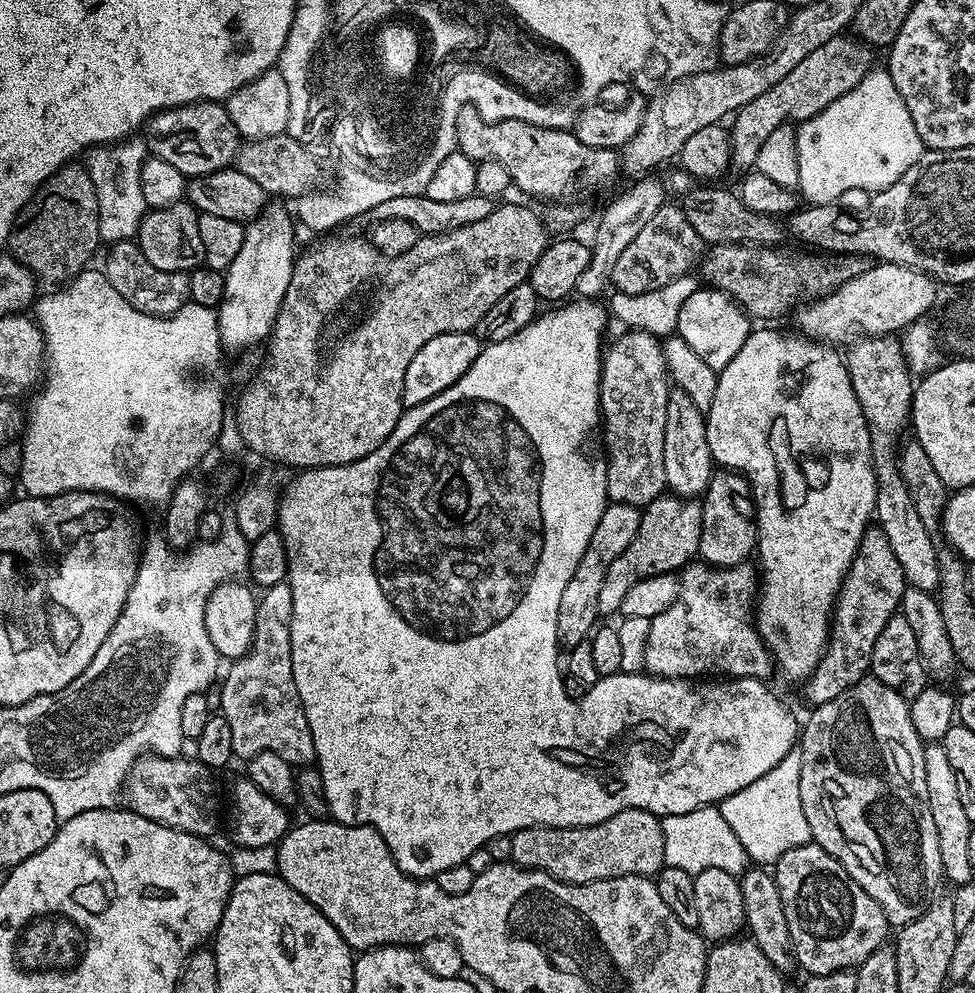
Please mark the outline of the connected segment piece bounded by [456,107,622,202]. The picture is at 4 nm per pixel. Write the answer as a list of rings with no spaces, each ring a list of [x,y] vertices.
[[[473,107],[463,108],[458,114],[456,147],[466,158],[477,162],[502,162],[510,170],[513,185],[528,196],[548,202],[564,202],[567,196],[596,192],[604,188],[619,173],[622,160],[611,148],[586,146],[578,142],[575,131],[562,128],[543,128],[525,120],[486,121]]]

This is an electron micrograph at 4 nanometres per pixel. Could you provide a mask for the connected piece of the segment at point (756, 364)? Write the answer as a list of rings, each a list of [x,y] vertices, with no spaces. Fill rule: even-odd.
[[[760,328],[757,330],[749,331],[746,342],[742,346],[742,350],[738,350],[738,354],[734,354],[734,358],[729,364],[719,372],[717,375],[717,390],[714,392],[714,402],[710,406],[706,413],[706,419],[704,425],[706,426],[706,442],[710,446],[710,454],[713,461],[721,469],[731,470],[733,472],[739,472],[748,478],[748,485],[752,488],[752,501],[756,504],[756,539],[758,541],[758,557],[760,556],[760,564],[758,563],[759,571],[762,575],[759,577],[758,584],[758,599],[754,604],[754,623],[756,631],[760,634],[760,639],[764,641],[764,647],[768,649],[775,667],[780,668],[780,672],[788,680],[797,680],[797,682],[803,682],[812,675],[812,672],[818,666],[820,657],[823,656],[825,648],[828,646],[828,633],[830,631],[830,625],[832,623],[832,613],[836,607],[836,597],[840,594],[840,587],[844,581],[844,576],[850,570],[850,566],[854,562],[856,557],[856,551],[858,546],[862,542],[864,532],[870,527],[870,521],[873,519],[876,511],[876,472],[872,469],[872,443],[870,442],[870,434],[868,433],[868,423],[866,418],[862,414],[862,406],[858,402],[858,398],[854,394],[854,386],[850,382],[850,374],[848,373],[848,365],[842,359],[835,347],[827,342],[821,342],[819,340],[809,340],[807,336],[803,334],[795,334],[796,336],[787,336],[784,332],[775,332],[772,328]]]

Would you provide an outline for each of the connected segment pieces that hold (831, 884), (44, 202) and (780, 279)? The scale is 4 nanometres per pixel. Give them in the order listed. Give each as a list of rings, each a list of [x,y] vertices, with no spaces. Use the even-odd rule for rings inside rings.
[[[811,842],[806,845],[798,846],[796,849],[790,849],[784,854],[782,854],[781,857],[778,857],[778,859],[775,860],[774,877],[776,880],[777,888],[781,892],[782,907],[786,914],[787,925],[790,928],[790,938],[792,939],[792,953],[796,956],[797,965],[799,965],[801,969],[804,967],[806,970],[805,973],[807,973],[808,976],[821,976],[822,974],[830,974],[831,972],[855,970],[859,968],[862,962],[866,962],[866,958],[870,958],[870,954],[874,954],[874,950],[878,950],[879,948],[885,947],[887,940],[884,939],[886,939],[888,936],[888,931],[890,931],[890,925],[888,923],[888,919],[886,918],[886,914],[882,914],[882,906],[878,906],[878,902],[874,902],[874,898],[870,898],[870,894],[866,894],[866,890],[862,890],[862,886],[858,886],[858,882],[854,882],[854,878],[850,878],[850,874],[846,874],[846,870],[843,868],[843,866],[840,865],[840,863],[838,863],[838,861],[836,861],[836,859],[834,859],[834,857],[831,856],[829,852],[827,852],[826,850],[822,850],[819,844]]]
[[[69,162],[55,172],[45,184],[41,184],[36,192],[28,200],[28,205],[20,209],[16,214],[16,223],[12,226],[12,232],[8,235],[8,242],[6,245],[7,251],[16,259],[19,264],[25,264],[30,269],[32,275],[36,277],[37,281],[43,282],[44,280],[48,286],[60,286],[65,282],[71,282],[89,267],[88,264],[92,260],[92,255],[96,252],[96,247],[101,247],[102,241],[100,238],[100,219],[98,218],[98,194],[94,194],[94,182],[90,182],[90,174],[88,169],[81,166],[76,162]]]
[[[746,244],[713,245],[701,261],[700,276],[707,285],[731,296],[749,317],[776,318],[802,301],[828,295],[872,265],[866,256],[825,256],[805,252],[793,257],[782,251],[777,247]]]

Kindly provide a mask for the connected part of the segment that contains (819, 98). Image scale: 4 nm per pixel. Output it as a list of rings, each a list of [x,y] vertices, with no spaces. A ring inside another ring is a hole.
[[[852,34],[830,38],[826,46],[818,46],[818,50],[806,54],[806,58],[802,58],[802,62],[798,62],[798,66],[794,66],[794,70],[786,74],[786,78],[782,78],[782,82],[774,82],[774,86],[770,86],[766,94],[758,94],[754,102],[746,102],[746,106],[734,113],[731,121],[733,124],[730,124],[731,167],[740,168],[739,170],[751,169],[758,158],[758,150],[762,150],[762,142],[766,142],[766,138],[770,138],[774,130],[789,122],[807,122],[822,110],[826,110],[830,102],[854,90],[854,86],[858,86],[858,82],[862,82],[862,78],[866,78],[866,74],[873,71],[872,55],[873,49]]]

